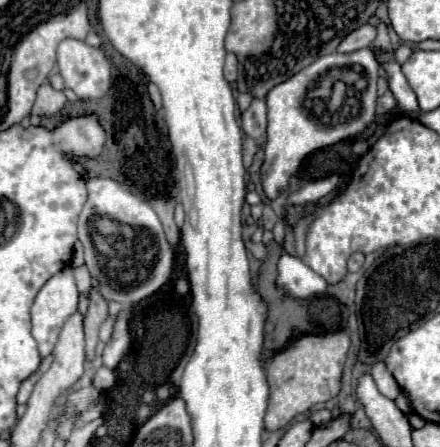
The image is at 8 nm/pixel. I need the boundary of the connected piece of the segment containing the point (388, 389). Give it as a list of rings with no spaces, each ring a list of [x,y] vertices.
[[[376,363],[376,365],[372,367],[372,377],[374,377],[374,381],[376,381],[378,391],[380,391],[384,397],[388,397],[388,399],[392,399],[392,401],[398,397],[400,387],[398,387],[396,379],[392,377],[392,373],[386,369],[384,363]]]

